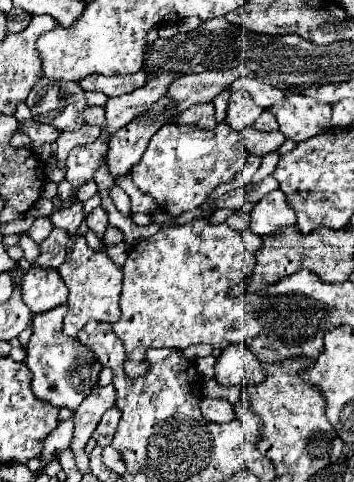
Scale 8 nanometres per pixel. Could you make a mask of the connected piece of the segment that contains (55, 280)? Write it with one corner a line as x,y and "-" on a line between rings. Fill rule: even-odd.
30,269
22,279
22,299
32,313
44,313
66,303
68,289
56,269

